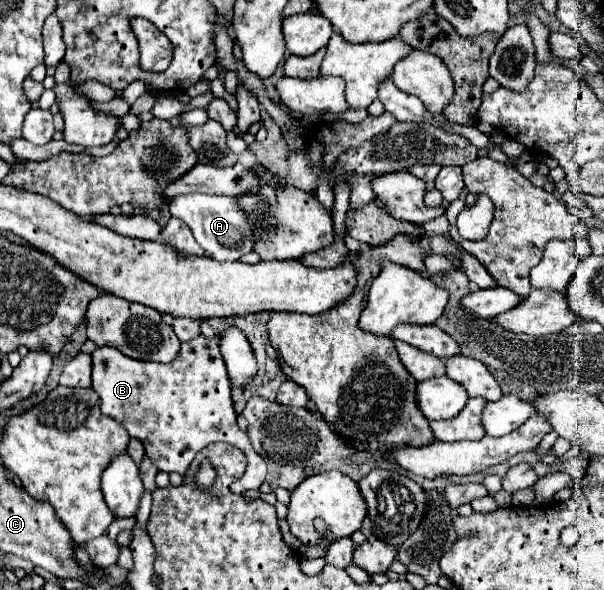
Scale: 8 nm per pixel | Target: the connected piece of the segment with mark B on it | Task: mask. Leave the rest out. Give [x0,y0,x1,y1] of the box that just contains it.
[92,333,266,493]

